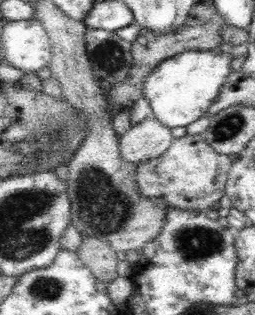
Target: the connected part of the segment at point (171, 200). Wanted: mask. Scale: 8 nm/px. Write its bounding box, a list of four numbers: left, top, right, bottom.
[135,134,234,211]

